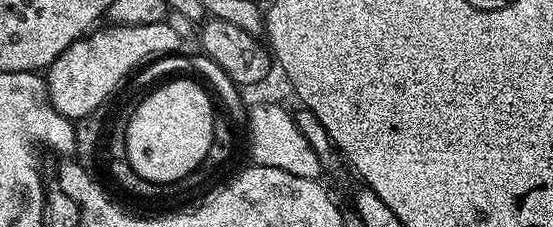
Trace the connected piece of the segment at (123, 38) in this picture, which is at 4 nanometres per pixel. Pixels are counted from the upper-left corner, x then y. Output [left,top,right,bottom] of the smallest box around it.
[46,23,182,121]

